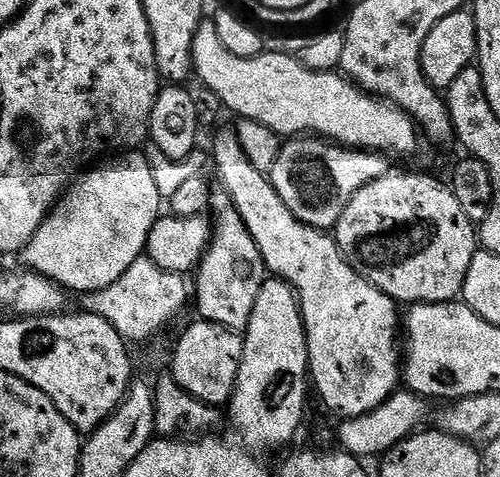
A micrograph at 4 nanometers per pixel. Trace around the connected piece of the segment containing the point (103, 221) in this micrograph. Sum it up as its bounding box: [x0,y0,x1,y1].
[23,153,163,293]

